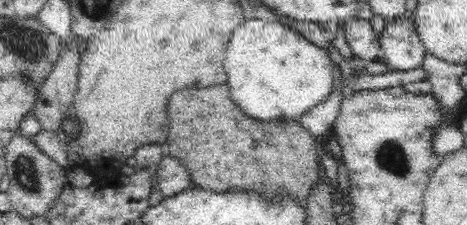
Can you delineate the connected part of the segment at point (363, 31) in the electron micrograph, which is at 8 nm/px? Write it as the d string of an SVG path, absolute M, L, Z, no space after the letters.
M362 19L349 20L343 29L353 55L364 62L381 60L380 39L377 39L370 22Z

